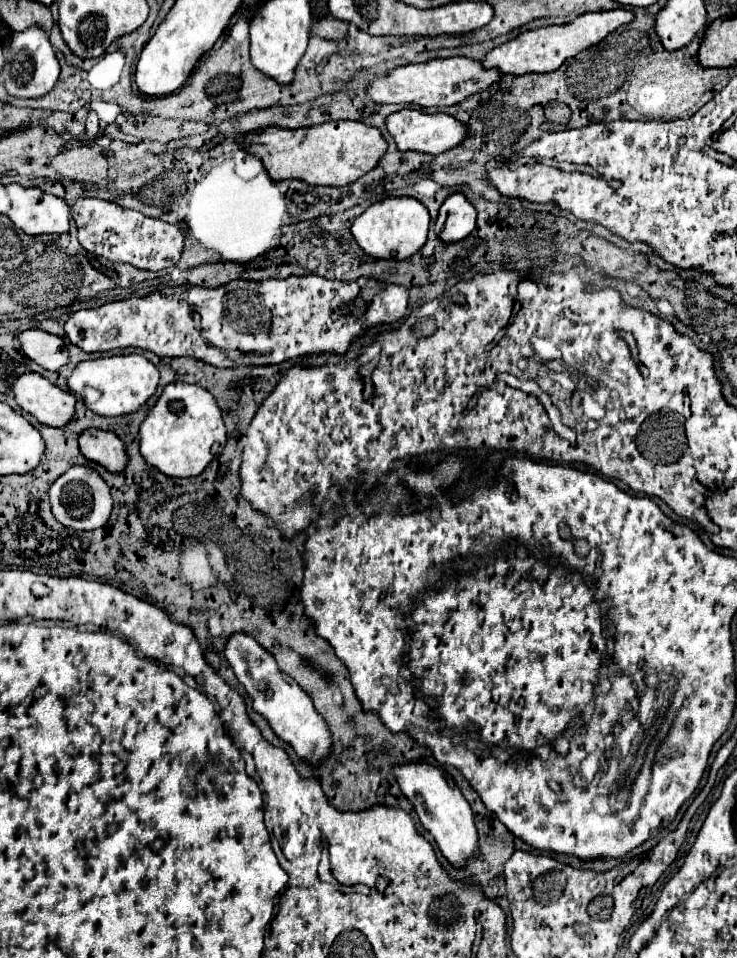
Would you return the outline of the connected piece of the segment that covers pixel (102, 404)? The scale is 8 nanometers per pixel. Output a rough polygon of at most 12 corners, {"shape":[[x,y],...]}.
{"shape":[[141,355],[81,361],[71,393],[103,417],[137,411],[157,389]]}

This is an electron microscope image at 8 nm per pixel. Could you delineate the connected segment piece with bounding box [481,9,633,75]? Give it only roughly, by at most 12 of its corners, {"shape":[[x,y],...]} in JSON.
{"shape":[[583,13],[491,49],[485,69],[549,73],[633,19]]}

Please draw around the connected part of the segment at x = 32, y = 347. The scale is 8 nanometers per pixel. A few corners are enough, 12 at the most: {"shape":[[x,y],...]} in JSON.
{"shape":[[47,331],[17,335],[23,353],[47,371],[69,359],[65,341]]}

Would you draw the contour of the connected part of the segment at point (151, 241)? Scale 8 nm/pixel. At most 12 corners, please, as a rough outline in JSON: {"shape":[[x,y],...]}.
{"shape":[[113,201],[71,205],[85,251],[139,269],[175,265],[183,233]]}

